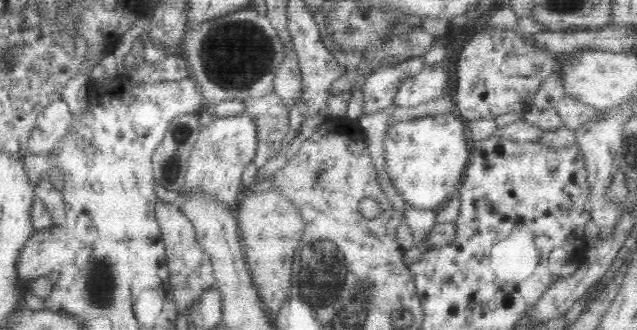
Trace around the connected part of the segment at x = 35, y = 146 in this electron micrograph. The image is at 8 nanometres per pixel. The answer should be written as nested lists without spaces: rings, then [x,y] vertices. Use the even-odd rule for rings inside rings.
[[[61,100],[52,102],[36,120],[25,152],[37,156],[51,151],[67,133],[71,123],[72,115],[68,105]]]

